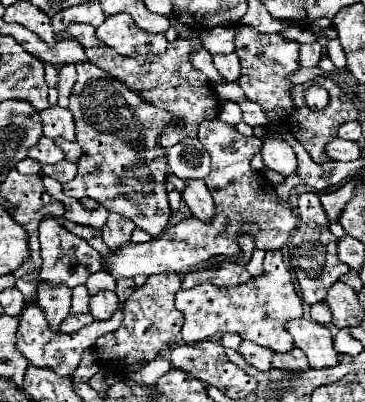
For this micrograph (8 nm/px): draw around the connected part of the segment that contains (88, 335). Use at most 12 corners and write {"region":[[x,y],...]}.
{"region":[[22,311],[18,351],[36,367],[72,375],[82,353],[122,323],[108,321],[70,335],[54,333],[44,311]]}

